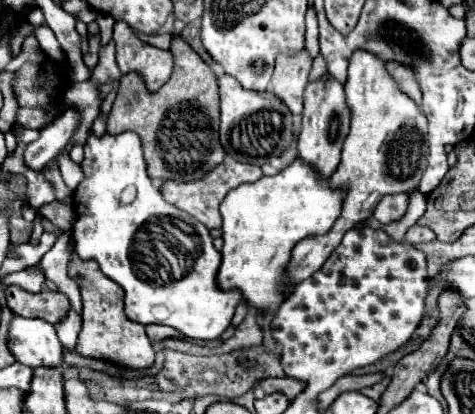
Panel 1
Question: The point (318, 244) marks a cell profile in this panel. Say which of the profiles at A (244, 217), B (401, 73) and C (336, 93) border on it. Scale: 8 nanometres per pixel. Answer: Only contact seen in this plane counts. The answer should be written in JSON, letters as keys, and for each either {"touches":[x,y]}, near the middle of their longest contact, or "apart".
{"A":{"touches":[315,235]},"B":{"touches":[400,89]},"C":{"touches":[348,131]}}

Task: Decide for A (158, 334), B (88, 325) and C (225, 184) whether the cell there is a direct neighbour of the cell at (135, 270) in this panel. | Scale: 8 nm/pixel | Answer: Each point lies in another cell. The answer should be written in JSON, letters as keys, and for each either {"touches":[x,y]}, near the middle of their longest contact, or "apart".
{"A":{"touches":[168,326]},"B":{"touches":[113,281]},"C":{"touches":[183,210]}}

